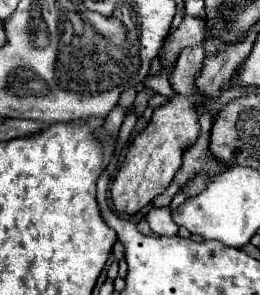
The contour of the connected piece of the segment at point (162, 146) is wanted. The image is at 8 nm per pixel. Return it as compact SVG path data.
M183 48L183 52L177 58L175 72L173 72L173 88L177 92L175 98L169 100L169 104L155 110L149 126L137 134L133 144L129 146L127 158L111 186L111 202L117 212L121 214L135 214L143 206L147 206L155 196L159 196L169 182L173 180L173 174L181 166L181 154L185 148L189 148L197 136L199 136L199 124L197 124L197 112L191 98L191 86L195 84L195 76L199 74L203 66L203 48Z

